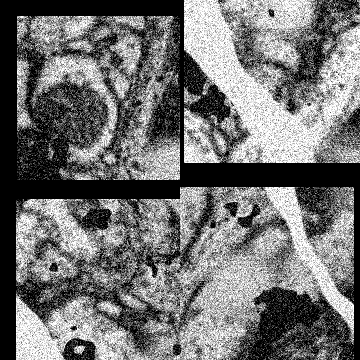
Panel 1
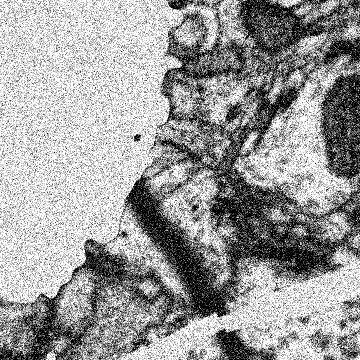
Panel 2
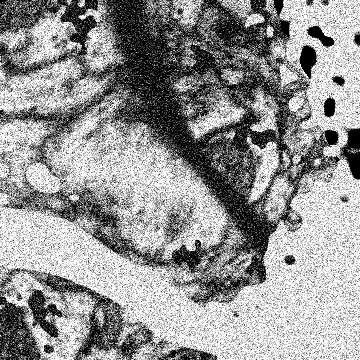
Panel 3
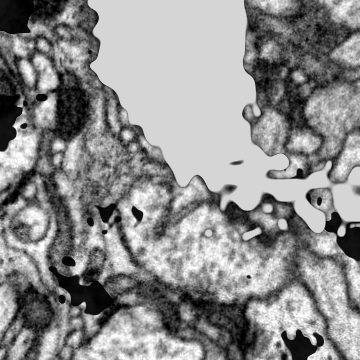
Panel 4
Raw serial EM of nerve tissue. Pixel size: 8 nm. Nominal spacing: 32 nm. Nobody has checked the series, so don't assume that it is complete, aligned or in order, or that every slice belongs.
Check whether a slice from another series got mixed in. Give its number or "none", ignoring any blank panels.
none

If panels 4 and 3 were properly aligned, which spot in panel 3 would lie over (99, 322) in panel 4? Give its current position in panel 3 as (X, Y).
(86, 349)

